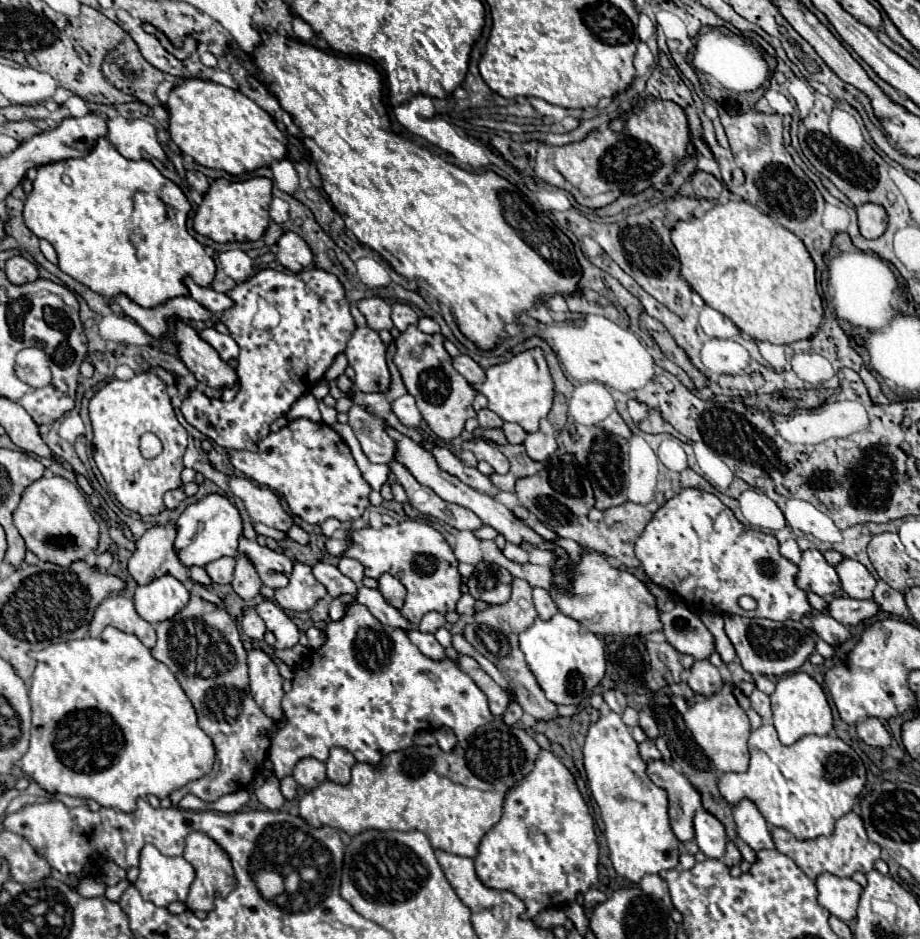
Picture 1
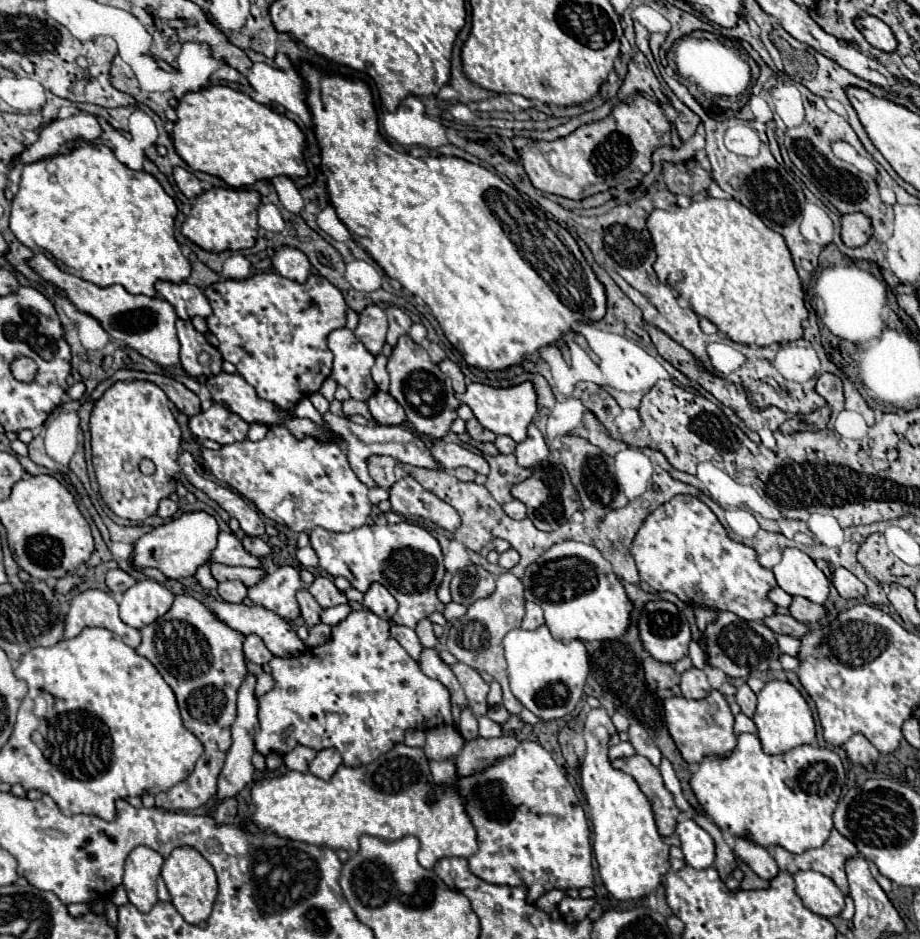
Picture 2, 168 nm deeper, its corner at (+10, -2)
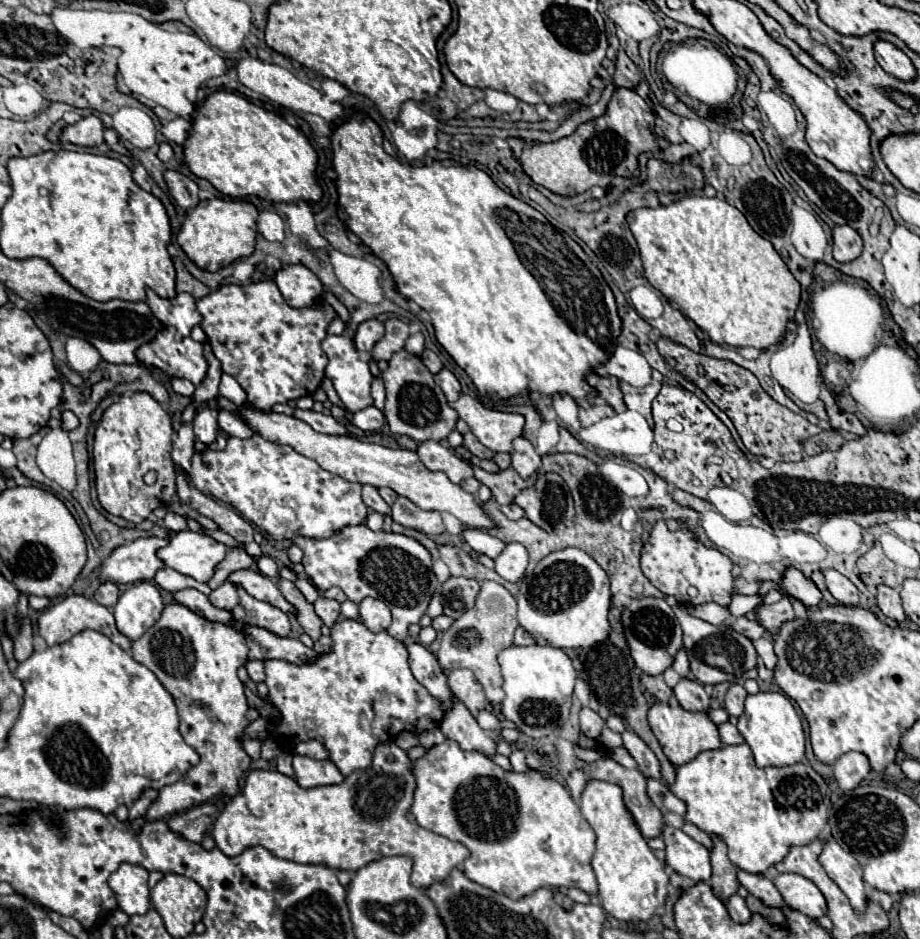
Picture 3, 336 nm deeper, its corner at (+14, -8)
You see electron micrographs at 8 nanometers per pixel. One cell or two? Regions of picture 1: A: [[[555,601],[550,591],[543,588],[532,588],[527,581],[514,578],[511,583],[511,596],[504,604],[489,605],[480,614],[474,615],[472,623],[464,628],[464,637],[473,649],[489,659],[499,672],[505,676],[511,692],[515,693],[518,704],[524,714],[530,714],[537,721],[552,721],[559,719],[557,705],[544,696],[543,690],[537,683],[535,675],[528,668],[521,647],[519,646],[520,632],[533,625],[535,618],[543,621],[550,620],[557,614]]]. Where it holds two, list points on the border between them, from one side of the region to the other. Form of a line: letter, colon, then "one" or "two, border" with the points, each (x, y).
A: two, border (532, 588), (532, 604), (538, 616)

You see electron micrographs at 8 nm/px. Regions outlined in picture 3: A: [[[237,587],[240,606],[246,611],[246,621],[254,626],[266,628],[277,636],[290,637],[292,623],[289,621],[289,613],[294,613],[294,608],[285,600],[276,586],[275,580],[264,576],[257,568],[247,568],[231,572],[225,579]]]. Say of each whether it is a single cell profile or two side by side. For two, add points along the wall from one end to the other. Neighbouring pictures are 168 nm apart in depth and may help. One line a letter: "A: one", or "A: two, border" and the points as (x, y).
A: two, border (237, 587), (242, 587), (252, 597), (268, 601), (288, 613)

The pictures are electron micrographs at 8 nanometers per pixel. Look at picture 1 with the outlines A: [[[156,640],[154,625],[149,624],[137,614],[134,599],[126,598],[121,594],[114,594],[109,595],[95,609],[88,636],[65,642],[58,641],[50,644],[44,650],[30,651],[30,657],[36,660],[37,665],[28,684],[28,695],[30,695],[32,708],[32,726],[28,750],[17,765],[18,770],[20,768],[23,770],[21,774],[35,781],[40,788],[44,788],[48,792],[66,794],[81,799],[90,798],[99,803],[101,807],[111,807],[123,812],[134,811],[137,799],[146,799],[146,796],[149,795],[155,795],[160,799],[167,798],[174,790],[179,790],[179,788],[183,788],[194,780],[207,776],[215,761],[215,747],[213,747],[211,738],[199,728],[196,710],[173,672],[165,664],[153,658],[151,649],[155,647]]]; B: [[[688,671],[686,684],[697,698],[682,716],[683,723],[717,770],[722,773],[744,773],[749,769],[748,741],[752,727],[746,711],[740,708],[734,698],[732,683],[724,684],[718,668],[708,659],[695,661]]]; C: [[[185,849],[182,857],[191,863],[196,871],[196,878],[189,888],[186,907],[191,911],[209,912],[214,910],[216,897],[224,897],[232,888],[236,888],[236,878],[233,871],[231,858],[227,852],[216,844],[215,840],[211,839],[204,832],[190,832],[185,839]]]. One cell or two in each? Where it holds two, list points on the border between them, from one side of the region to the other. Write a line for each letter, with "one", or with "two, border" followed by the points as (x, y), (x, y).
A: two, border (89, 635), (97, 636), (107, 626), (112, 625), (126, 633), (132, 633), (150, 649)
B: two, border (724, 684), (709, 696), (697, 697)
C: one

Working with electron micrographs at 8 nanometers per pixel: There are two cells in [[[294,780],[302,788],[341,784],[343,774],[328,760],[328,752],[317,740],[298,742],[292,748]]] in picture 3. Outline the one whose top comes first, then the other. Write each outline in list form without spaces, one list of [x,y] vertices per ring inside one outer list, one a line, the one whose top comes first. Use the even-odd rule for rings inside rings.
[[[317,740],[298,742],[298,744],[292,748],[292,752],[294,755],[305,756],[313,758],[314,760],[328,759],[328,752],[323,747],[323,744]]]
[[[293,754],[294,780],[302,788],[341,784],[343,774],[331,760],[314,760],[305,756]]]

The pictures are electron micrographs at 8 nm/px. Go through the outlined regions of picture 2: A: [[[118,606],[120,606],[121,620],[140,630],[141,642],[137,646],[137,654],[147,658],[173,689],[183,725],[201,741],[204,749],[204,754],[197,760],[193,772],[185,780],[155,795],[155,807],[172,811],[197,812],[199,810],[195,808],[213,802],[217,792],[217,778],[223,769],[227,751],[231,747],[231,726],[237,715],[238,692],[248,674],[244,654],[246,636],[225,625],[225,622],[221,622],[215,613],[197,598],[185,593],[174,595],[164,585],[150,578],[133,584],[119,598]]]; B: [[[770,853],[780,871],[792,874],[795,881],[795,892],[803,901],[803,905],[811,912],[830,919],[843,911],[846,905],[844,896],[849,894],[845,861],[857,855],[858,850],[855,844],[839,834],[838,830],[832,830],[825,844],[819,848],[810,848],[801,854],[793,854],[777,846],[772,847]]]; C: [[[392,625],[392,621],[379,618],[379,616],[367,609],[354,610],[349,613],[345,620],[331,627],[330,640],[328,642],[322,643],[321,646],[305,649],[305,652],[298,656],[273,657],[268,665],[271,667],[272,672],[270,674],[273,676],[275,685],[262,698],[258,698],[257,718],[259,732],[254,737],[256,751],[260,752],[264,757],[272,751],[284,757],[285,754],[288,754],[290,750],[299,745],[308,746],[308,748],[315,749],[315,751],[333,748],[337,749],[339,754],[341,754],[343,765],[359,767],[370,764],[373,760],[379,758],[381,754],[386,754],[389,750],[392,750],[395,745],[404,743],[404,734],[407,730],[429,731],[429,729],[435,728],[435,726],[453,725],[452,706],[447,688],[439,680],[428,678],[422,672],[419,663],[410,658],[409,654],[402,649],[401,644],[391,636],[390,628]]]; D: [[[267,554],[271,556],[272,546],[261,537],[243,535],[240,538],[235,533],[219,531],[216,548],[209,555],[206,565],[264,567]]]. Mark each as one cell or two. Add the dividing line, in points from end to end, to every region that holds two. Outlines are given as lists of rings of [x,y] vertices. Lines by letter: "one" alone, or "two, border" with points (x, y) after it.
A: two, border (174, 595), (172, 603), (164, 614), (139, 629)
B: two, border (792, 874), (795, 871), (807, 869), (823, 873), (844, 895)
C: one
D: two, border (240, 538), (242, 547), (248, 553), (263, 560)

